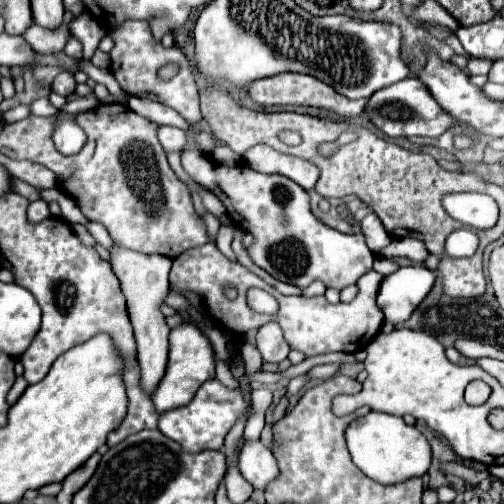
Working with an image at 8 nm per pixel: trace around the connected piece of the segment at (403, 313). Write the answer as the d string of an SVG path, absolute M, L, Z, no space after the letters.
M407 266L385 276L379 288L379 308L385 320L399 324L425 300L435 284L435 272L425 266Z

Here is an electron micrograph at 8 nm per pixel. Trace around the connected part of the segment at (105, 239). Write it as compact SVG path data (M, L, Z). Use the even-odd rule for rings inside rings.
M87 220L83 226L85 226L85 230L87 230L87 232L89 232L89 234L91 234L103 248L107 248L107 250L111 248L113 240L111 240L109 232L107 232L99 222L91 222L91 220Z

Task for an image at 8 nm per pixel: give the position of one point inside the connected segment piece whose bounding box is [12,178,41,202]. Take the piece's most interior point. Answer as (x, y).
(31, 193)

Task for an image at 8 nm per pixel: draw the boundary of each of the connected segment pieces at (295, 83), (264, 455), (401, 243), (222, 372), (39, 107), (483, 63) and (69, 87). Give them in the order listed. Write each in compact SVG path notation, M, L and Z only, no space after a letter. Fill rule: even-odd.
M281 74L281 76L271 76L265 80L255 80L249 88L249 96L253 102L257 102L259 106L267 108L267 106L313 106L313 108L325 108L341 118L353 118L359 116L365 108L367 100L349 100L337 92L333 92L331 86L323 84L321 80L307 76L307 74Z
M261 440L247 442L239 452L239 470L243 478L255 488L265 490L271 480L279 476L279 466L271 450L267 450Z
M393 238L391 244L381 250L381 256L387 256L387 258L403 256L403 258L409 258L413 262L425 262L429 254L427 254L427 248L425 248L425 244L421 240L415 240L415 238Z
M215 356L216 361L216 375L215 378L218 379L222 384L234 390L235 388L239 388L240 384L234 380L228 366L220 361L217 356Z
M39 98L35 102L31 102L31 114L33 116L53 116L57 110L51 106L49 100L45 98Z
M469 58L467 64L467 74L487 74L491 68L491 60L477 60L477 58Z
M61 72L59 76L55 76L55 80L53 80L53 84L51 84L51 90L55 90L55 94L59 94L59 96L69 98L69 96L73 96L75 86L77 86L77 84L75 84L73 74L71 74L71 72Z

